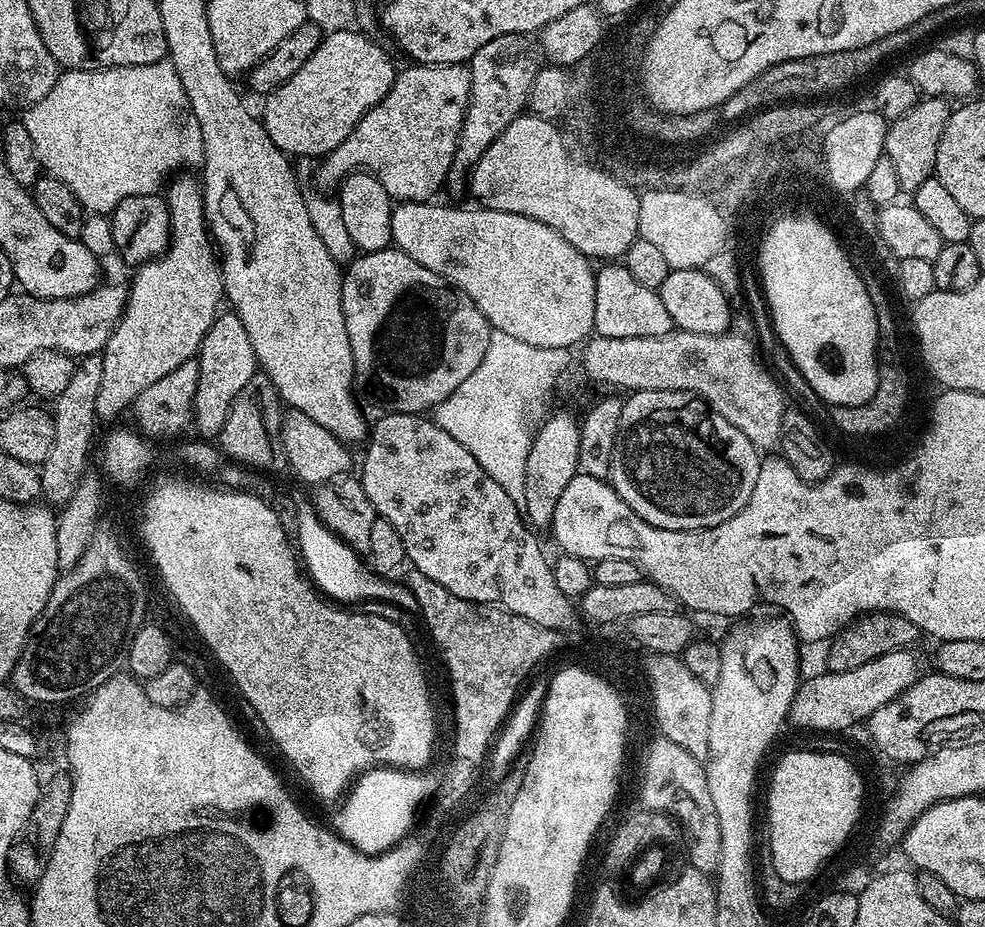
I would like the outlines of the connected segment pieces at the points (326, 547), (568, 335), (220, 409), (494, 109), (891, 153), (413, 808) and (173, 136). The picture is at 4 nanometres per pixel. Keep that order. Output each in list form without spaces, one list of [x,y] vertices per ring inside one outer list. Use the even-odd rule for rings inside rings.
[[[299,499],[298,507],[298,542],[296,543],[301,556],[305,571],[315,587],[333,601],[347,604],[346,602],[375,602],[385,600],[396,604],[405,612],[412,614],[418,610],[417,599],[407,588],[405,583],[400,584],[395,580],[382,577],[373,572],[359,553],[344,543],[338,536],[334,535],[319,518],[319,513],[311,501]]]
[[[413,200],[400,202],[392,210],[392,244],[405,252],[418,266],[434,270],[454,288],[465,292],[482,310],[493,329],[510,334],[519,341],[538,347],[562,347],[583,345],[594,332],[594,290],[596,272],[589,257],[582,255],[558,230],[526,218],[522,214],[510,214],[476,208],[447,208],[437,202],[419,204]]]
[[[224,310],[217,315],[200,343],[198,363],[200,377],[192,403],[192,420],[201,437],[216,438],[226,422],[226,414],[238,390],[242,390],[242,386],[246,386],[246,382],[250,382],[250,378],[258,372],[254,346],[250,346],[250,334],[246,334],[246,326],[242,326],[235,311]]]
[[[501,38],[486,42],[478,54],[474,54],[470,61],[470,102],[466,106],[466,118],[462,122],[462,130],[458,134],[456,143],[456,153],[452,169],[448,172],[446,181],[447,191],[460,192],[465,191],[466,181],[470,176],[470,169],[482,158],[482,154],[492,145],[494,138],[514,122],[514,118],[521,115],[529,107],[528,95],[531,93],[531,86],[534,85],[534,78],[538,71],[538,63],[528,52],[512,52],[509,56],[504,56],[508,52],[509,41]]]
[[[938,96],[917,99],[909,112],[902,118],[891,121],[885,134],[883,155],[890,158],[894,171],[898,173],[898,186],[901,193],[914,194],[922,182],[933,179],[936,170],[938,142],[942,138],[942,130],[950,115],[949,101]]]
[[[378,766],[361,773],[351,785],[344,803],[333,820],[333,831],[359,852],[379,855],[401,843],[408,835],[418,808],[437,790],[425,771]]]
[[[168,58],[159,60],[158,62],[150,62],[146,66],[96,68],[93,72],[82,70],[81,68],[61,71],[57,75],[50,94],[46,94],[46,98],[42,98],[38,102],[31,104],[29,108],[23,109],[22,123],[24,123],[26,130],[30,133],[30,139],[34,142],[34,150],[36,151],[36,157],[40,159],[41,169],[47,175],[58,178],[58,182],[70,186],[70,190],[78,198],[80,207],[88,214],[108,214],[118,206],[118,202],[122,202],[126,198],[130,198],[131,196],[150,196],[159,193],[162,185],[165,183],[164,175],[171,168],[180,168],[183,164],[196,164],[196,166],[200,166],[204,163],[202,130],[188,110],[188,99],[182,90],[182,82],[174,70],[171,59]]]

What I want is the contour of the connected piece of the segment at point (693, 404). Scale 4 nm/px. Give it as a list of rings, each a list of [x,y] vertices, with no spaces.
[[[654,389],[633,391],[629,396],[632,397],[624,400],[620,415],[610,483],[638,518],[662,530],[698,530],[726,522],[750,502],[762,456],[737,426],[732,426],[692,392]]]

